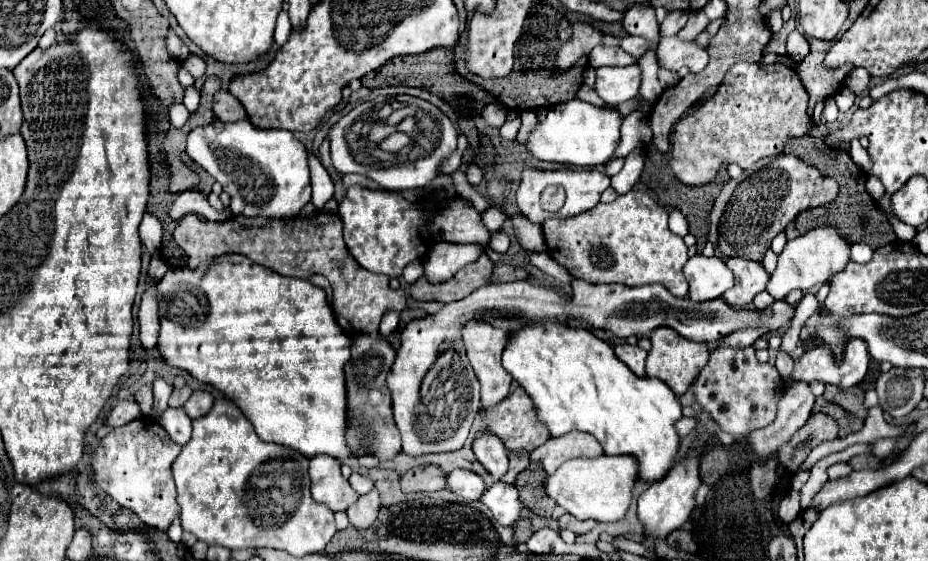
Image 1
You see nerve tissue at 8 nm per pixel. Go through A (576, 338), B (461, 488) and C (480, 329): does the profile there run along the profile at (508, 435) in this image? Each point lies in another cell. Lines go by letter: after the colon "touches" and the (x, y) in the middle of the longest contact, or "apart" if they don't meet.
A: touches (534, 409)
B: apart
C: touches (501, 400)

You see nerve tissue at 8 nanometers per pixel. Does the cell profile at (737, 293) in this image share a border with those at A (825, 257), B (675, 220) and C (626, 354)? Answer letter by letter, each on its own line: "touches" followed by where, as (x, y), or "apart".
A: touches (768, 281)
B: apart
C: apart

